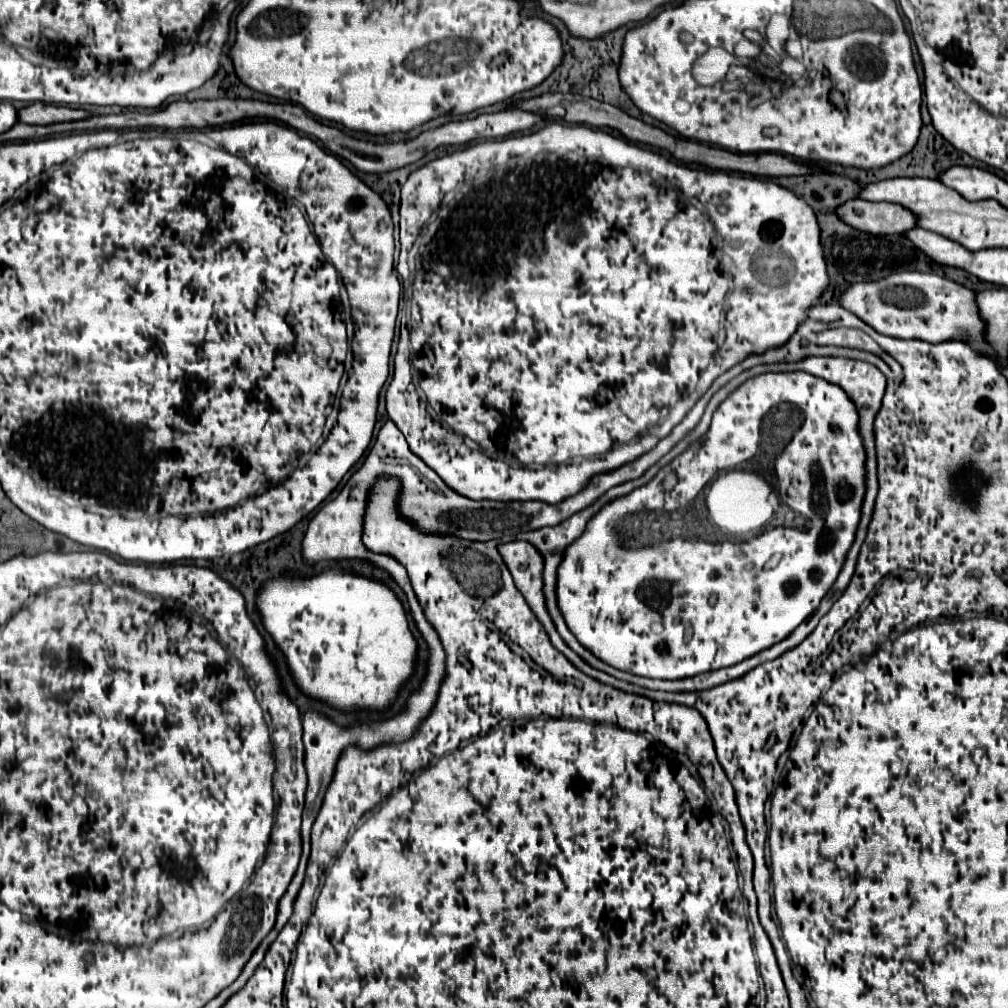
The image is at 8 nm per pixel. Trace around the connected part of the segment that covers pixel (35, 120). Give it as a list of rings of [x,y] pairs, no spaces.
[[[32,104],[18,112],[18,122],[26,124],[56,124],[56,122],[72,122],[88,118],[86,110],[72,110],[66,106],[48,106],[48,104]]]

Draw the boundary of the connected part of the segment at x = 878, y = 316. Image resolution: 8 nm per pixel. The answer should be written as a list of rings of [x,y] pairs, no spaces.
[[[906,270],[878,282],[860,282],[850,286],[840,296],[840,306],[854,312],[876,332],[892,338],[916,338],[928,344],[960,340],[982,356],[988,356],[992,360],[998,358],[998,354],[986,342],[986,324],[976,304],[976,292],[936,274]]]

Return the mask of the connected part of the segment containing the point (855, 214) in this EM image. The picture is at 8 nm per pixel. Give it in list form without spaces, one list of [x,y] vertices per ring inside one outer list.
[[[850,200],[848,204],[838,208],[838,214],[854,228],[872,234],[904,234],[918,226],[914,212],[892,202]]]

